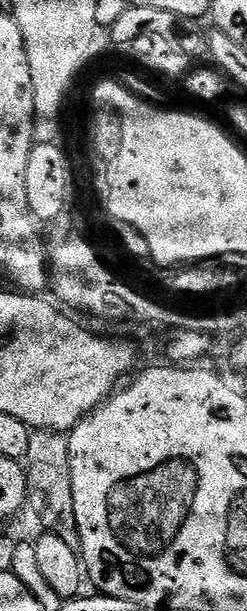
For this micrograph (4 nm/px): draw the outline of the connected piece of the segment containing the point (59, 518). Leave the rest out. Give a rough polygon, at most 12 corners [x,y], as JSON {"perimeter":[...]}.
{"perimeter":[[37,429],[24,456],[40,529],[80,552],[63,433]]}

